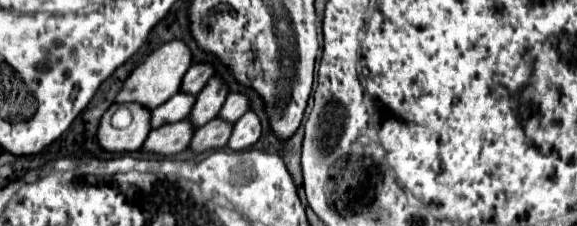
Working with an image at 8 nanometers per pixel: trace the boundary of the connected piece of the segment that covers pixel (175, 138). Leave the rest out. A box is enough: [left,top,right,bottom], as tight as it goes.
[142,118,196,156]

